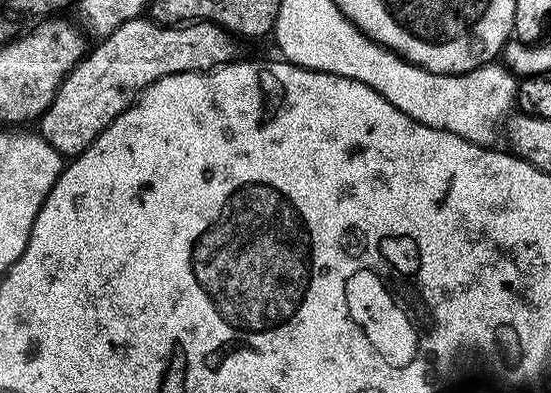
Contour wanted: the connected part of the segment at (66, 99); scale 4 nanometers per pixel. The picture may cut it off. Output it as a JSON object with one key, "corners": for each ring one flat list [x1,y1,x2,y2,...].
{"corners":[[142,16,127,20,127,24,119,24,115,32,104,35,98,42,101,43,94,50,92,47,79,65,74,66,73,71,66,76,63,84,55,92,55,100,39,119,41,137,63,156,82,154,126,108,133,105,137,95,151,84,167,76,186,74,192,70,204,72,224,66,225,63,234,61,238,57,236,46,238,43,234,35,224,30,222,26,216,26,214,22,162,24]]}

